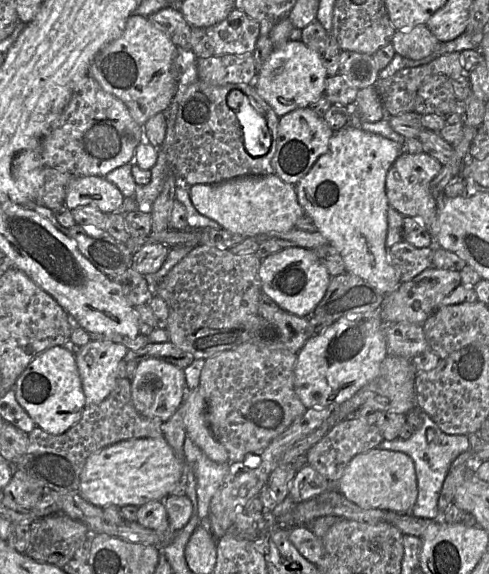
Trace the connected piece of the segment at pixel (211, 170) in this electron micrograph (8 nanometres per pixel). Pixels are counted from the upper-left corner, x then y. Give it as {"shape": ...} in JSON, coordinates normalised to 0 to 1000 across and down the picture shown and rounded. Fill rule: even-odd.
{"shape":[[[403,139],[382,153],[366,179],[358,216],[358,301],[387,324],[448,321],[489,308],[562,303],[554,280],[566,258],[569,220],[571,202],[528,164],[517,146],[429,148]],[[474,155],[511,167],[538,192],[556,237],[546,267],[507,268],[503,263],[493,218],[464,181],[464,167]]]}

